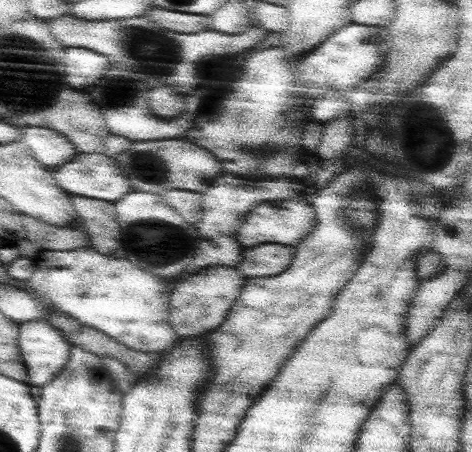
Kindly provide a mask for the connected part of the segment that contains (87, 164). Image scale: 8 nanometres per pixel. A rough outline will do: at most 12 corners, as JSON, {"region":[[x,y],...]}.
{"region":[[79,153],[54,178],[71,197],[133,192],[115,158]]}

